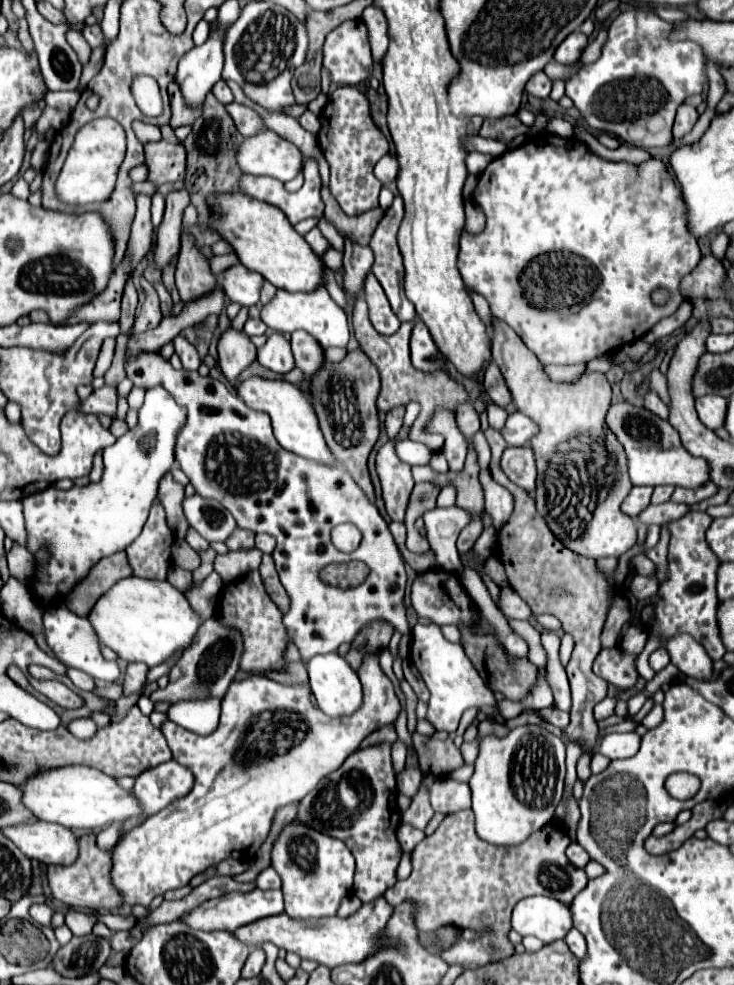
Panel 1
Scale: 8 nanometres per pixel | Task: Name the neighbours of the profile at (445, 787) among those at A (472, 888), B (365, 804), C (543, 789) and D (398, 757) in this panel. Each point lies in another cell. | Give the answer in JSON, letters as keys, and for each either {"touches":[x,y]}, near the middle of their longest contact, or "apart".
{"A":{"touches":[458,810]},"B":"apart","C":{"touches":[471,794]},"D":"apart"}

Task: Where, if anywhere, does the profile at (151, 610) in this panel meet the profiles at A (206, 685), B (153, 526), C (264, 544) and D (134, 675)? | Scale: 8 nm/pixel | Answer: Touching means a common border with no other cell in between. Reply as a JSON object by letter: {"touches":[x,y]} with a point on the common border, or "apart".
{"A":{"touches":[195,638]},"B":{"touches":[149,578]},"C":"apart","D":{"touches":[139,662]}}

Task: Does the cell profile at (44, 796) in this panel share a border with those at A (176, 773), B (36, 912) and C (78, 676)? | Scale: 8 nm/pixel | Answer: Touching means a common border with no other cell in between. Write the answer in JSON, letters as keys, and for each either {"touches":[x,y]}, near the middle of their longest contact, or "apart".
{"A":{"touches":[139,801]},"B":"apart","C":"apart"}

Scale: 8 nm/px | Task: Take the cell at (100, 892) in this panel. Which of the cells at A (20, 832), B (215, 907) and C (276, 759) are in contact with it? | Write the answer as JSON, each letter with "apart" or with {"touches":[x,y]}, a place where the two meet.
{"A":{"touches":[72,861]},"B":"apart","C":{"touches":[110,879]}}

